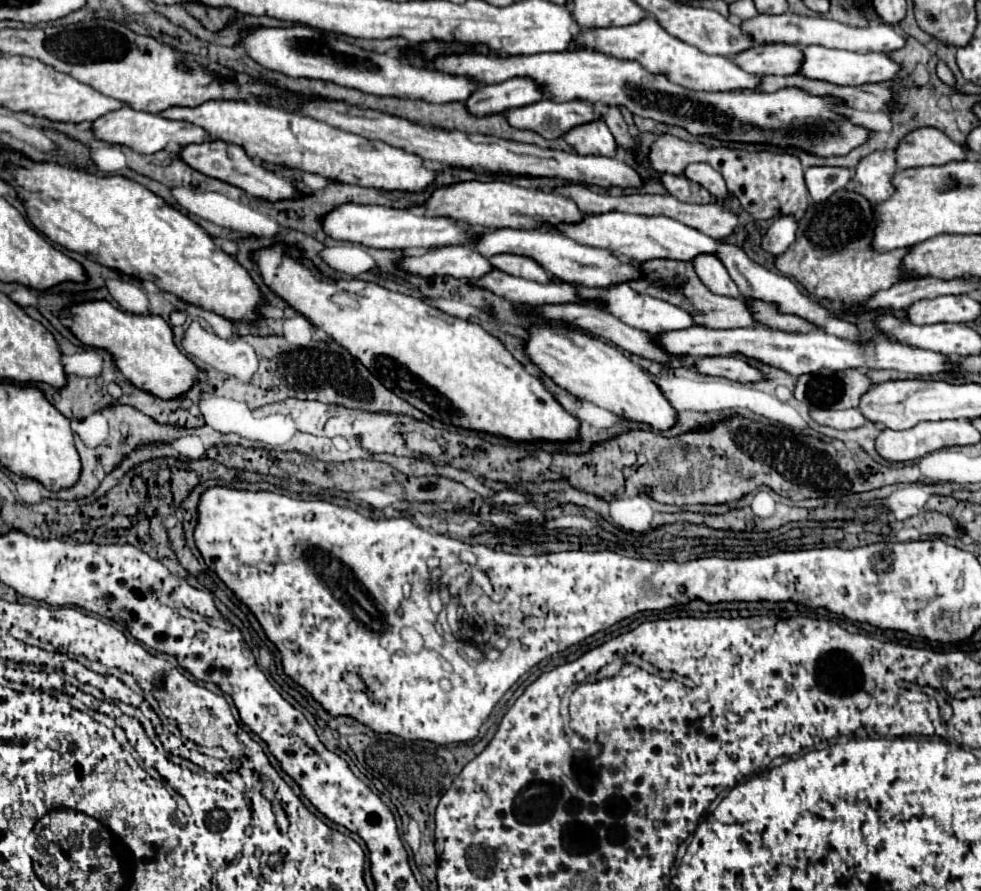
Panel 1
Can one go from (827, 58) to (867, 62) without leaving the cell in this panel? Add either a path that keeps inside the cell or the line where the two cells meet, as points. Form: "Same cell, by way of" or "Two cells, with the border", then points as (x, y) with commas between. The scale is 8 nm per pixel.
Same cell, by way of (847, 62)

